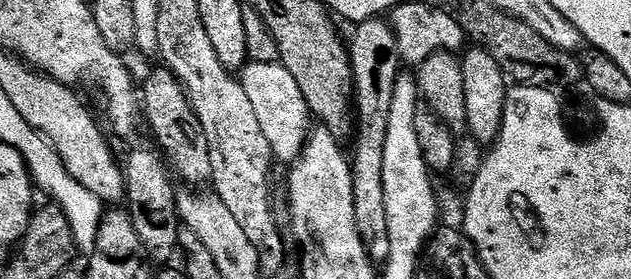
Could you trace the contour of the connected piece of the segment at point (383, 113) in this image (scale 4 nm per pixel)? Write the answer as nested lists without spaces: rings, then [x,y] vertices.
[[[383,17],[365,18],[357,21],[355,26],[352,42],[350,38],[347,43],[352,65],[354,108],[358,113],[358,131],[354,136],[357,138],[356,155],[353,153],[350,158],[354,180],[354,220],[368,257],[383,260],[390,252],[390,240],[386,232],[386,196],[382,192],[382,152],[386,148],[386,127],[390,121],[394,84],[402,72],[402,63],[391,21]]]

